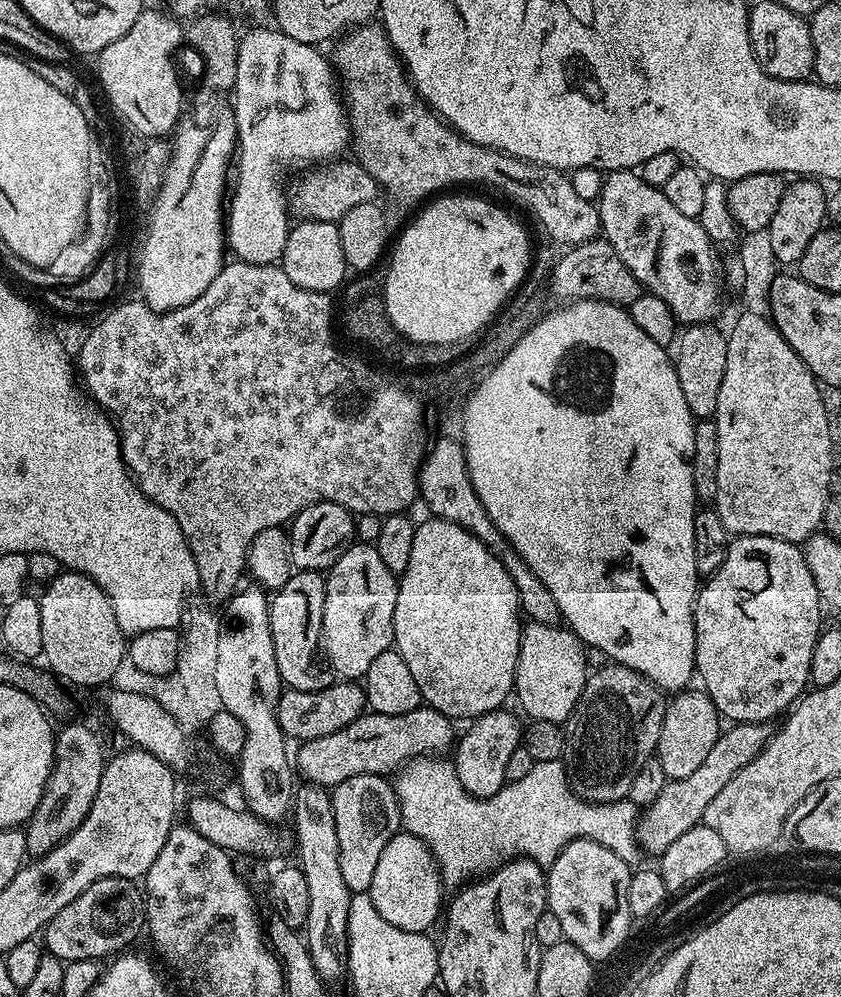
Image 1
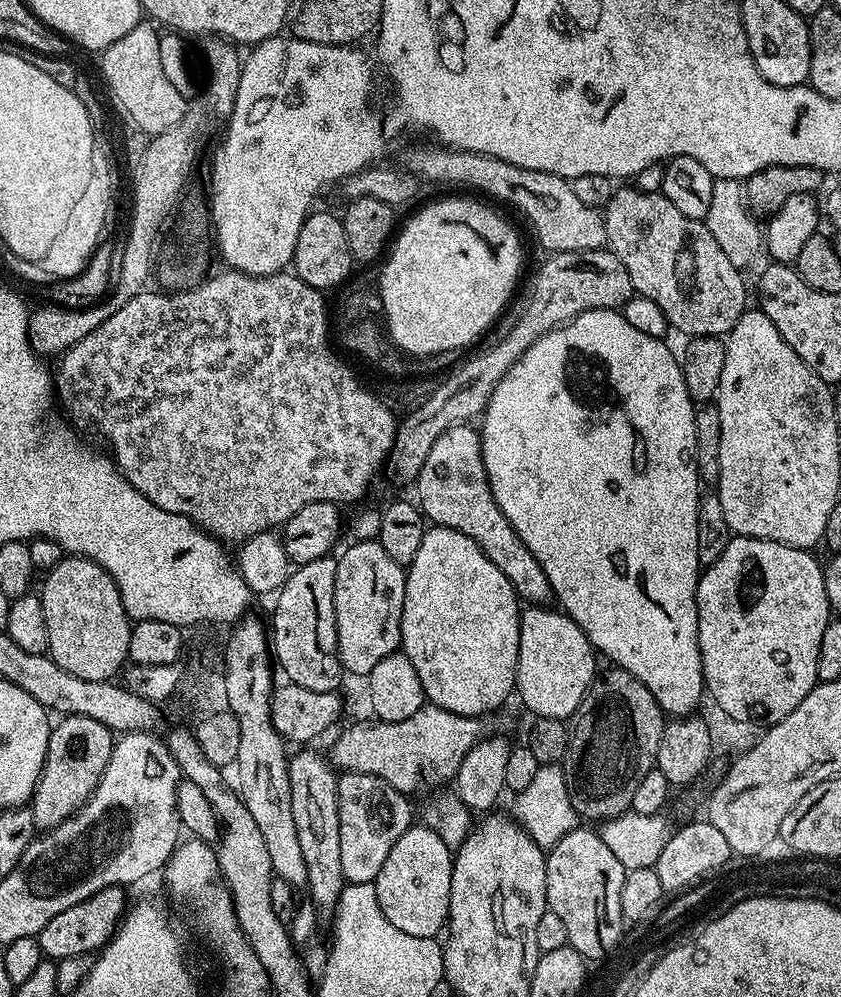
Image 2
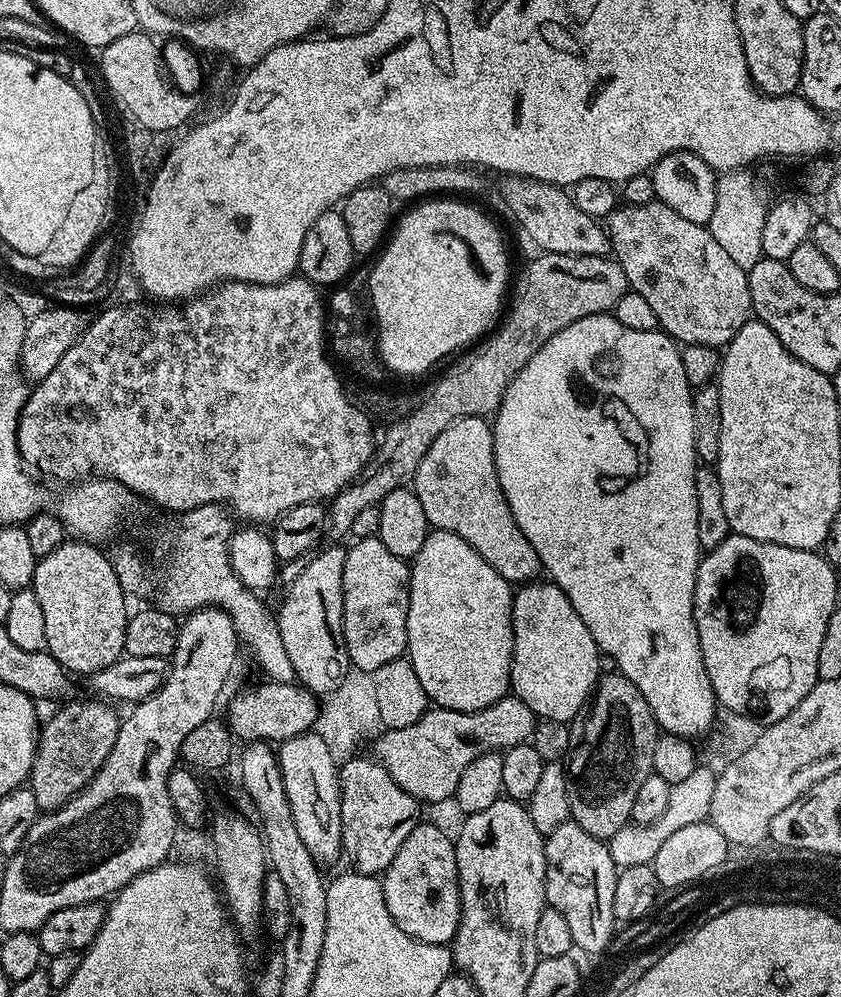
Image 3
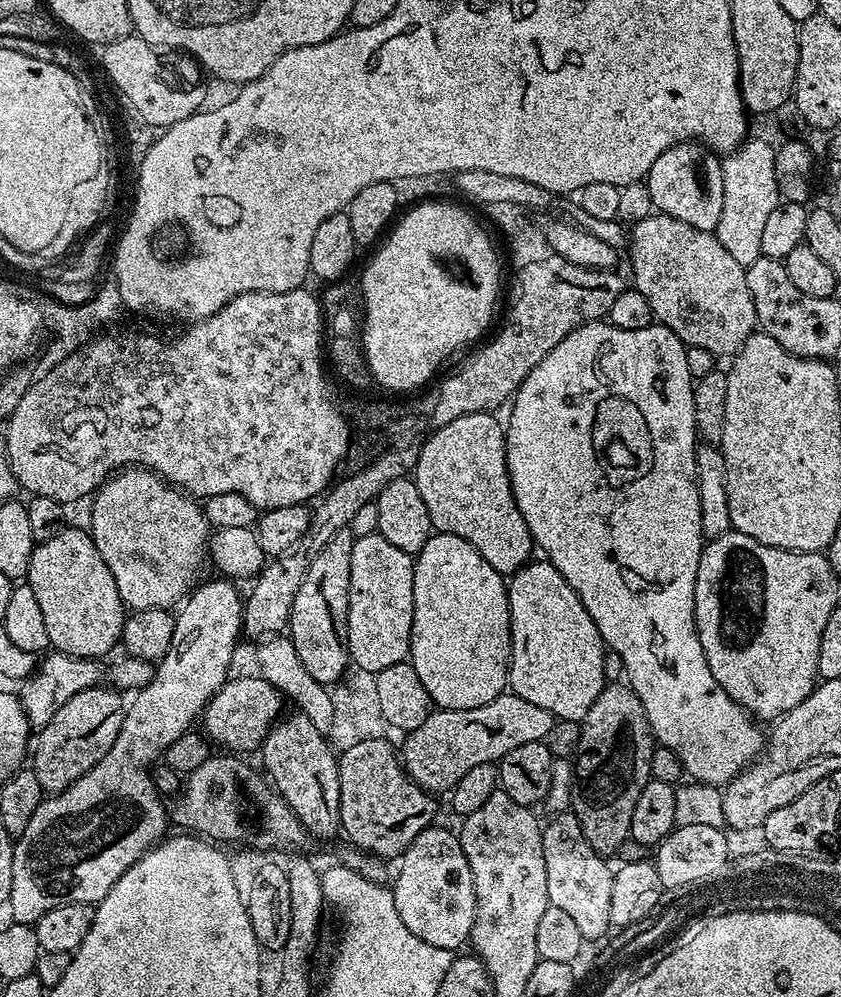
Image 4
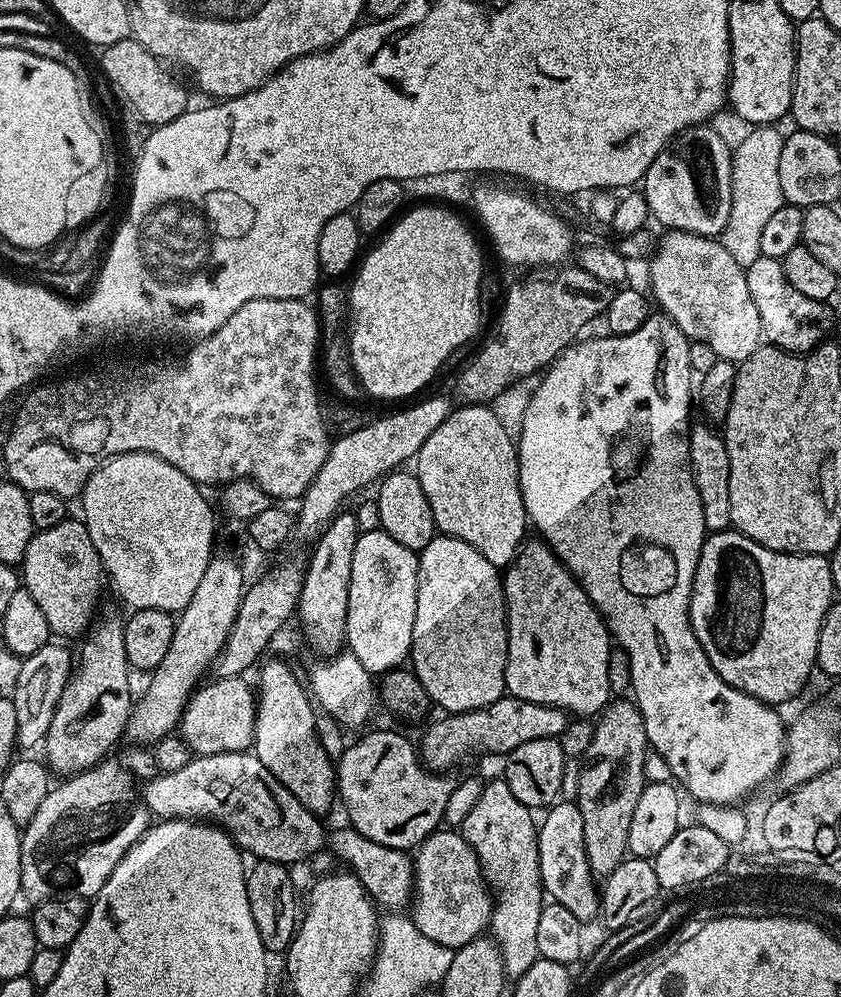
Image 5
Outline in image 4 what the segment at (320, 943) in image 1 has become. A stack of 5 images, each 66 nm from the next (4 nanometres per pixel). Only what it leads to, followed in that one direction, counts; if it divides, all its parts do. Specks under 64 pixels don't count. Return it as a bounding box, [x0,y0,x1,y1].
[262,714,340,840]

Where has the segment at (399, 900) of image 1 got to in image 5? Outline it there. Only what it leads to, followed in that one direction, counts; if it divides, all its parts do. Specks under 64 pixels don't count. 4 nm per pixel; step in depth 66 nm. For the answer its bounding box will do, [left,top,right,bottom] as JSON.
[410,830,494,950]

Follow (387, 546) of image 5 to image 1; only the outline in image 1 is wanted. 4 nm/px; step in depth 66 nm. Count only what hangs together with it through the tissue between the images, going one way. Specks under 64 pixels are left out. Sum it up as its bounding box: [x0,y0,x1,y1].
[322,543,398,682]

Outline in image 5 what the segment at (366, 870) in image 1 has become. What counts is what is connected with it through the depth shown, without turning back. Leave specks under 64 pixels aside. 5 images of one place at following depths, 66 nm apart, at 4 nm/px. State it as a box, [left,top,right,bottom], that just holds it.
[336,732,457,849]

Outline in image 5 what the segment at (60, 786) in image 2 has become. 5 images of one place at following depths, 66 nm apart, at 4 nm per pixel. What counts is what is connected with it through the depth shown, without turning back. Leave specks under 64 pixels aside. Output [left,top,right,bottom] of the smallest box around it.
[42,616,134,778]

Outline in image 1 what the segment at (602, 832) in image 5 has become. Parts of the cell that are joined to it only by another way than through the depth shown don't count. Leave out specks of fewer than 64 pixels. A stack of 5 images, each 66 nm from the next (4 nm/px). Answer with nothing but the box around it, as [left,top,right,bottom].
[566,662,666,804]

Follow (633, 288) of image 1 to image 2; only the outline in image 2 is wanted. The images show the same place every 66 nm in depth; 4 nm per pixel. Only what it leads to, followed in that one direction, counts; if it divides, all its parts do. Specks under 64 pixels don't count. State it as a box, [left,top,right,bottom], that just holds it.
[382,247,634,485]

